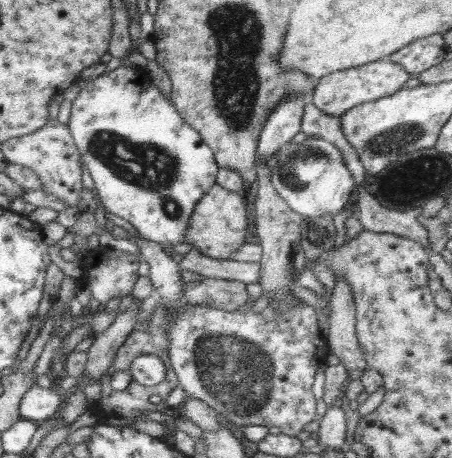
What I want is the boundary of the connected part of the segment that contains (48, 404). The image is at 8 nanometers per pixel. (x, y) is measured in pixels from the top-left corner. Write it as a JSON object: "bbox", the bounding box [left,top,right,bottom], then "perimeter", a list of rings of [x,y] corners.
{"bbox":[19,383,64,423],"perimeter":[[[35,383],[31,389],[27,389],[19,403],[19,416],[21,419],[42,423],[56,415],[61,403],[64,403],[64,399],[59,393]]]}

